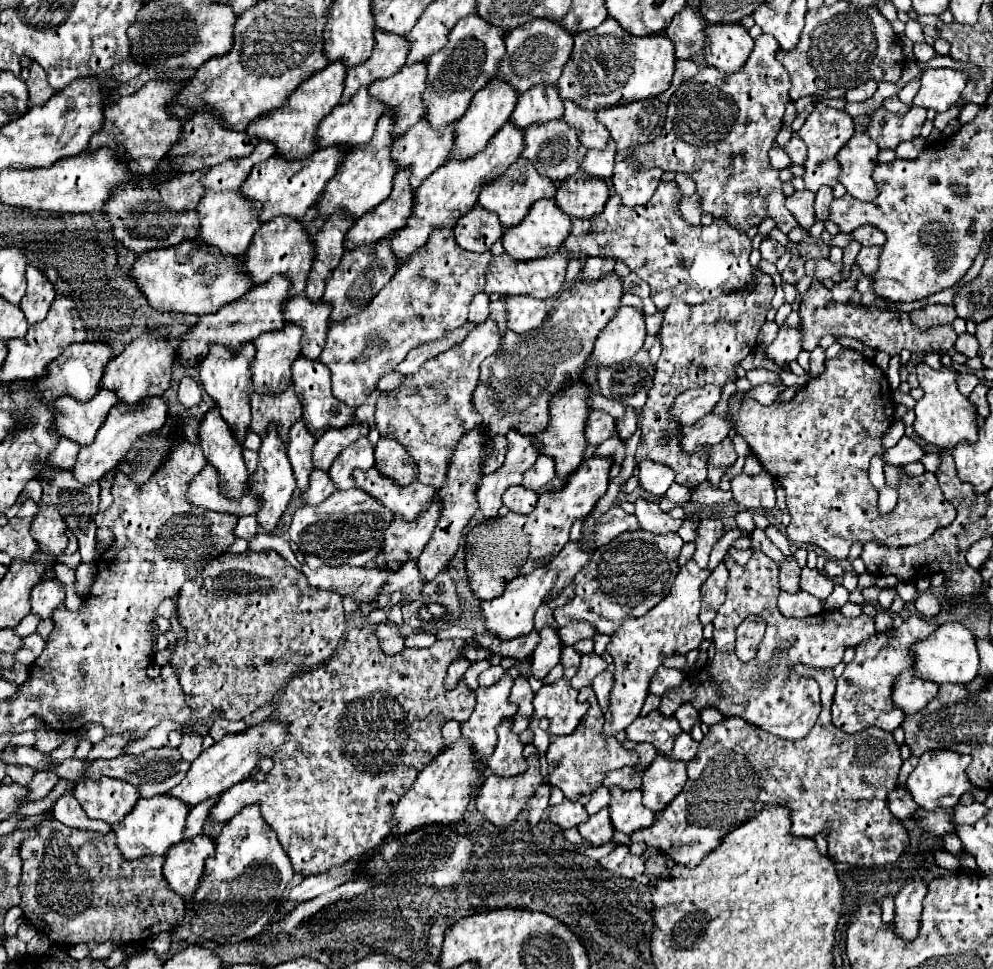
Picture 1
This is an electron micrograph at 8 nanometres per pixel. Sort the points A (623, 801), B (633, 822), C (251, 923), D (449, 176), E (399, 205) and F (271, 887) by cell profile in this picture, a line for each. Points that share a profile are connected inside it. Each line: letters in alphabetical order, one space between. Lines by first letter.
A B
C F
D
E

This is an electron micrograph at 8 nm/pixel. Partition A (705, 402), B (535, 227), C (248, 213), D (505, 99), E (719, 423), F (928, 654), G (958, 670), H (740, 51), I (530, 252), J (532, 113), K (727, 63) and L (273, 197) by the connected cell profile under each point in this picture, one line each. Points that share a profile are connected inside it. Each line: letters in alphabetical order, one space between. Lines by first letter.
A
B I
C
D
E
F G
H K
J
L

